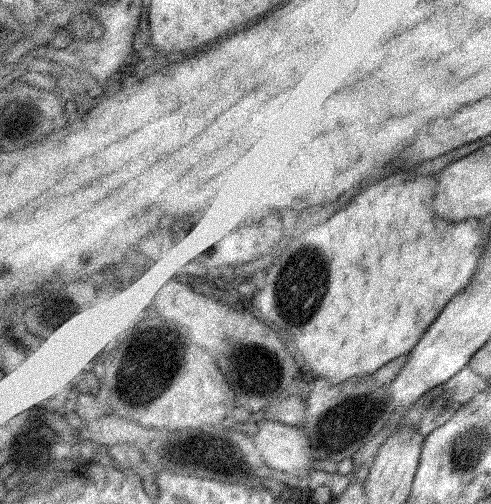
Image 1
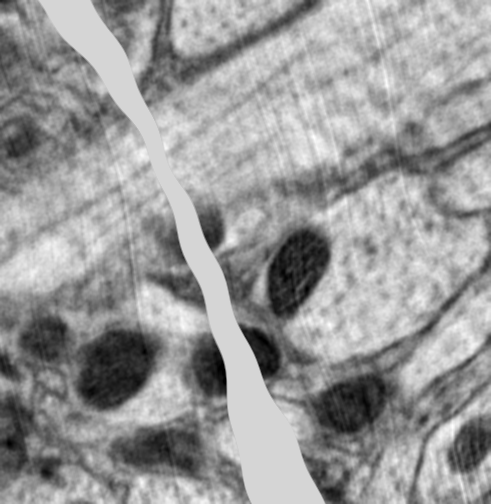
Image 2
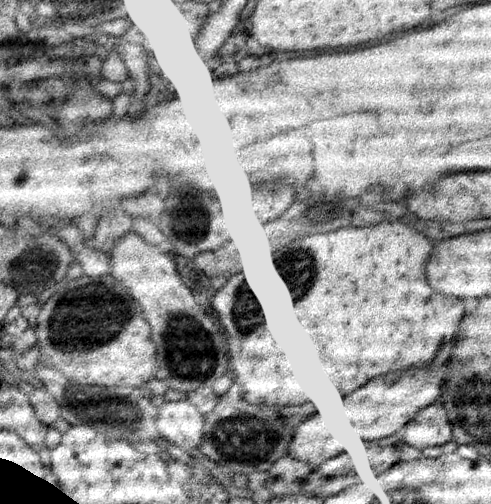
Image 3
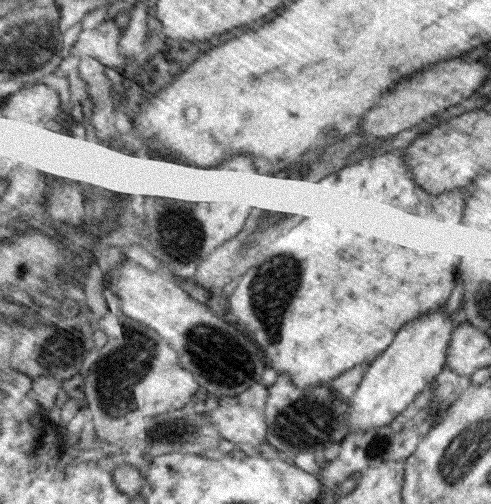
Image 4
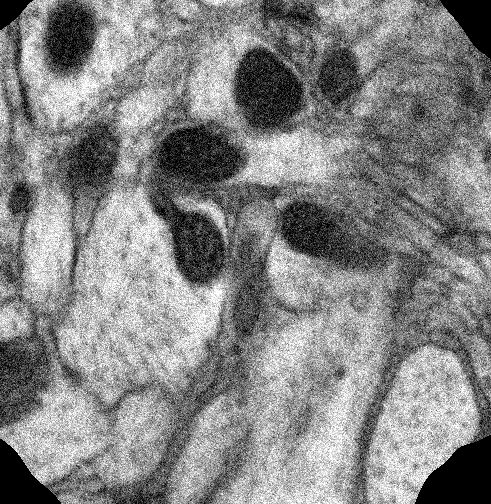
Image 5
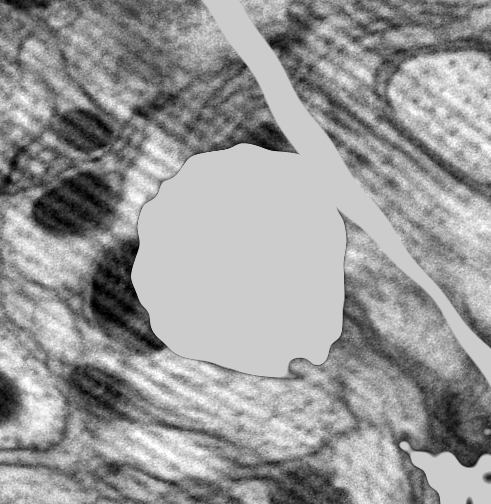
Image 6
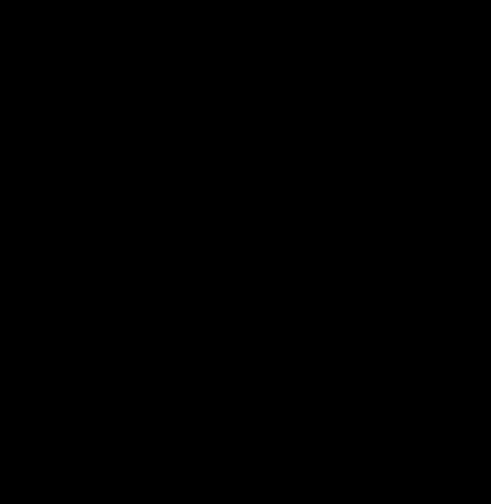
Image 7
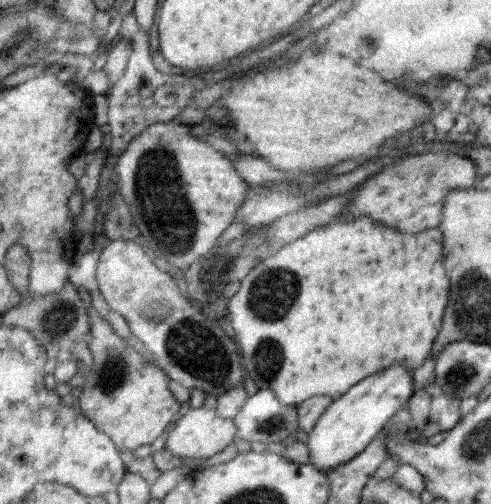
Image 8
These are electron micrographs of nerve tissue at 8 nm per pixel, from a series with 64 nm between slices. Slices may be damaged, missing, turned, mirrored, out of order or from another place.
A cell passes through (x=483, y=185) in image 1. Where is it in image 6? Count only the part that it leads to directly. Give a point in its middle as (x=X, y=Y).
(x=375, y=389)

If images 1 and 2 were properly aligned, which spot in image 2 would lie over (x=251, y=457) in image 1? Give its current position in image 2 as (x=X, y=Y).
(x=214, y=453)

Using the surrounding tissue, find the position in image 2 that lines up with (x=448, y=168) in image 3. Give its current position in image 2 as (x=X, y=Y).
(x=417, y=102)

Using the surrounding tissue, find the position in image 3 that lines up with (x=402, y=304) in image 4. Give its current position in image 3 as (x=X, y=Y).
(x=379, y=359)

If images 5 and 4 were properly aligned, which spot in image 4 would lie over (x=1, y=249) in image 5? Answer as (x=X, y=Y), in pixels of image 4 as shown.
(x=421, y=421)

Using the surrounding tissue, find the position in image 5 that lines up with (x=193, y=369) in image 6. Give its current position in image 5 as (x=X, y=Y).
(x=137, y=241)

